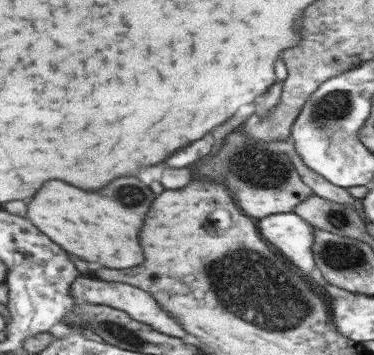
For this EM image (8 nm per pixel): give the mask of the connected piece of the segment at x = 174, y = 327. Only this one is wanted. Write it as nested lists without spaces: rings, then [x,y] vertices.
[[[90,275],[78,276],[70,284],[68,295],[72,297],[74,304],[90,303],[91,305],[104,305],[120,309],[128,313],[128,316],[131,316],[132,319],[140,321],[142,324],[147,324],[162,334],[176,338],[182,338],[186,335],[179,320],[176,321],[168,311],[162,310],[160,305],[156,304],[156,300],[148,292],[138,290],[134,286],[120,284],[120,282],[102,282],[102,280],[96,280],[96,278],[92,278]]]

